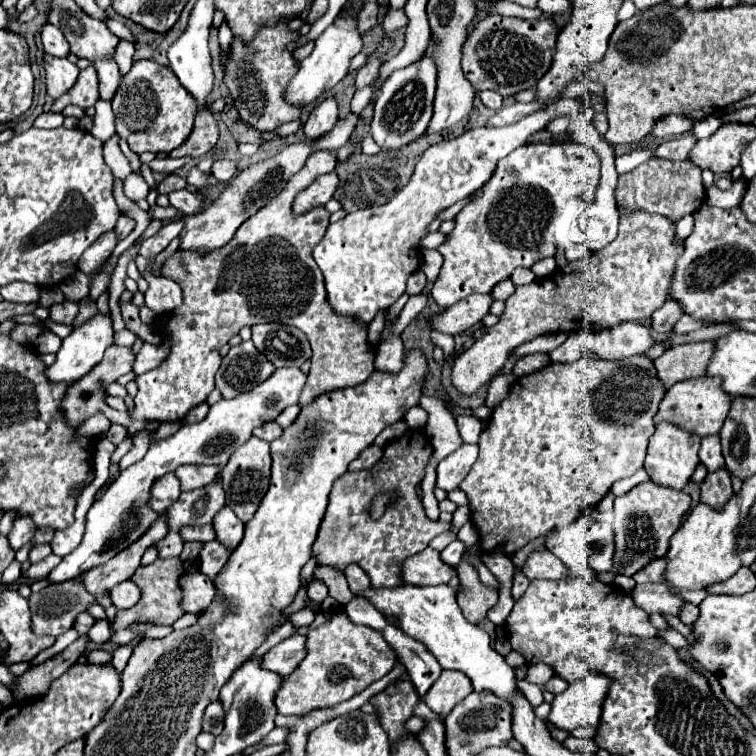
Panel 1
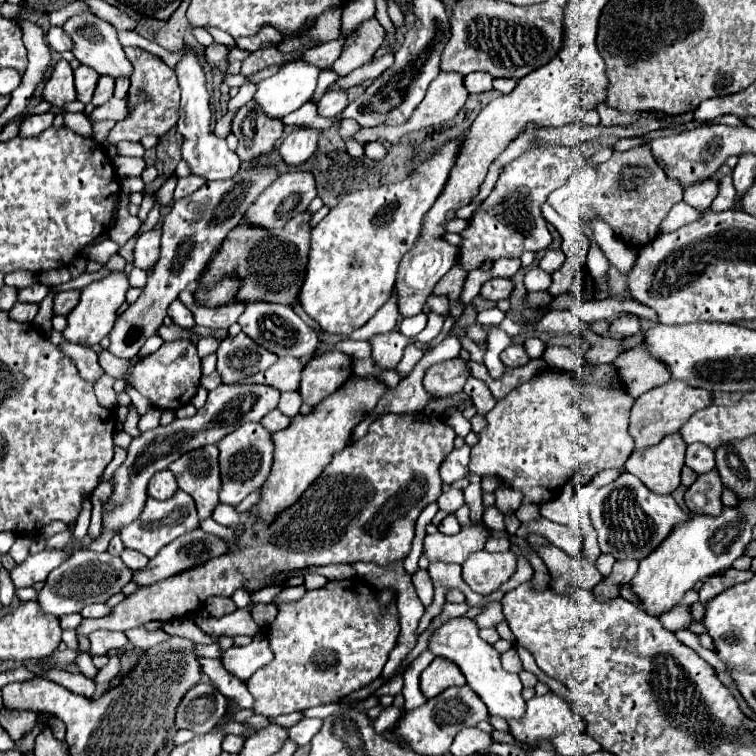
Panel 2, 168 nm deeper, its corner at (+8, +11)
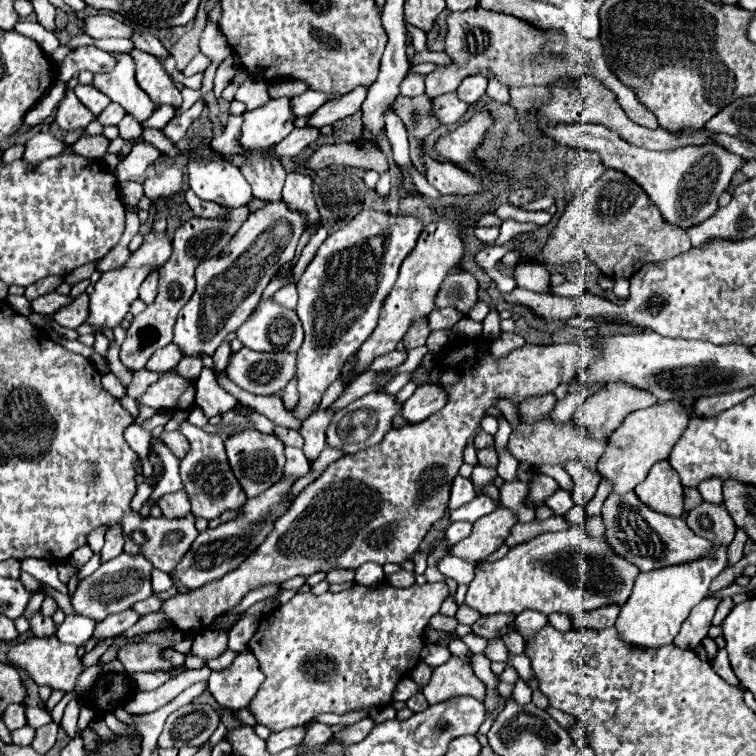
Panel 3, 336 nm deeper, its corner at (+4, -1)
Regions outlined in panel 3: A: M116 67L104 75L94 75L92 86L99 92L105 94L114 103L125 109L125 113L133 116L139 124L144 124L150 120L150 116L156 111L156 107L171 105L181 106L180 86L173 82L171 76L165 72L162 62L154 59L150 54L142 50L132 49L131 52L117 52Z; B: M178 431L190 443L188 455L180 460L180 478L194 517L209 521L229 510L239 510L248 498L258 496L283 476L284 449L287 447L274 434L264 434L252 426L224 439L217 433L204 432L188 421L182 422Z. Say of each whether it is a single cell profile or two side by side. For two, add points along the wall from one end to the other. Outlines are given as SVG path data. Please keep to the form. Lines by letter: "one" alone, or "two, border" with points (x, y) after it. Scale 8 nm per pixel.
A: two, border (129, 53), (133, 61), (133, 77), (136, 83), (156, 106)
B: two, border (224, 439), (223, 444), (228, 464), (247, 498)

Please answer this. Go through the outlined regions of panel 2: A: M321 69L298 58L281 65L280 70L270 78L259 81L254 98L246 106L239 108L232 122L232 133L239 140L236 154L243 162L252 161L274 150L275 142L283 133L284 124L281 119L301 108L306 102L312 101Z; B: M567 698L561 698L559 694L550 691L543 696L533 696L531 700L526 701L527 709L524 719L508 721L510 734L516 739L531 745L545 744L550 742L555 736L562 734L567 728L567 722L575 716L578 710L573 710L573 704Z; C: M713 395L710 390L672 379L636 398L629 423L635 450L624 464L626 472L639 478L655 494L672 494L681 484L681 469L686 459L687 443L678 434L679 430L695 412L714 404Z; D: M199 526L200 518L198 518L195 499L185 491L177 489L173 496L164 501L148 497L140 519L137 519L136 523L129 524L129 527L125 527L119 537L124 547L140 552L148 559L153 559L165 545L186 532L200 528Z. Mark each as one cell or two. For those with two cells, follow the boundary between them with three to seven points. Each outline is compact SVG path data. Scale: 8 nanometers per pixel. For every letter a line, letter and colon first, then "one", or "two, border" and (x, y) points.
A: two, border (254, 98), (268, 115), (280, 119)
B: one
C: two, border (677, 433), (667, 434), (656, 443), (647, 447), (639, 447), (635, 450)
D: one

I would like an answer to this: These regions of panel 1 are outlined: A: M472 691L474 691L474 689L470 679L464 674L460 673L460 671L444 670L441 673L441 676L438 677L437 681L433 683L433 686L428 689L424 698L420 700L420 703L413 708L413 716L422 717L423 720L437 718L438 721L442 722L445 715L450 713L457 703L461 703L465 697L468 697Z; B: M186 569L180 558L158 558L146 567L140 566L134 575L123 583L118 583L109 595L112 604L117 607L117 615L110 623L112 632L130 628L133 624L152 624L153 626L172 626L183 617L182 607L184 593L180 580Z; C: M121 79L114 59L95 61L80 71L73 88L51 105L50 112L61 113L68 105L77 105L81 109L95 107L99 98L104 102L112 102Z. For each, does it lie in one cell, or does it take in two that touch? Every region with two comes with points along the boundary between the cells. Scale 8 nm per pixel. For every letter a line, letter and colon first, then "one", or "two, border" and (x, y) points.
A: two, border (423, 699), (431, 710), (437, 715), (444, 717)
B: two, border (130, 580), (140, 588), (140, 597), (135, 604), (118, 610)
C: two, border (92, 63), (97, 73), (97, 90), (100, 97)

